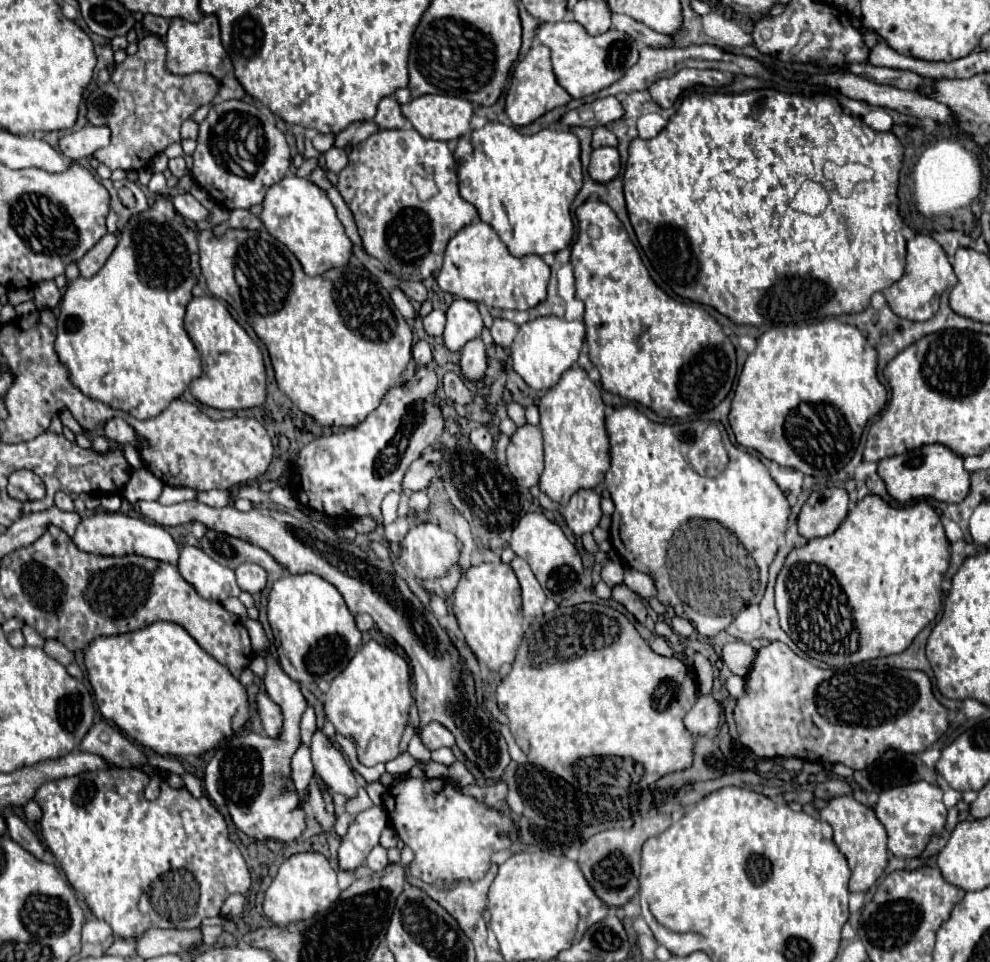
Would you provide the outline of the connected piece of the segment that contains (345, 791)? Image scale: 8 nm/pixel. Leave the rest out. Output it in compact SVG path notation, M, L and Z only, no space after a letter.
M315 731L313 735L311 759L313 759L315 773L329 785L333 793L345 795L347 799L357 797L359 785L355 781L353 769L347 765L341 751L333 747L333 743L327 739L323 731Z

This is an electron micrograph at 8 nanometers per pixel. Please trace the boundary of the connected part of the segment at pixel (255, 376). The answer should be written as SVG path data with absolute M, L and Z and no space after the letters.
M211 295L193 297L187 305L185 329L203 361L203 375L193 379L189 385L193 397L199 403L223 411L239 411L265 405L267 377L263 355L247 331L229 315L221 300Z

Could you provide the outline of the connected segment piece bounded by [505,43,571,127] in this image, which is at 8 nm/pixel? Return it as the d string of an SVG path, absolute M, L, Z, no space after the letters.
M535 43L531 51L517 63L511 75L511 83L505 95L505 113L511 119L515 127L525 127L545 115L547 111L567 105L571 101L571 95L557 83L553 69L551 69L551 59L549 59L549 49L541 43Z

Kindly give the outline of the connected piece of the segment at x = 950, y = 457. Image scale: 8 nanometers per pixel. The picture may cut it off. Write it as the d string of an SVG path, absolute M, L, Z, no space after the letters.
M939 443L923 445L909 453L887 457L879 461L877 473L885 481L887 493L901 505L917 501L921 497L945 503L961 503L969 493L969 473L963 467L963 457L955 455L951 449Z

